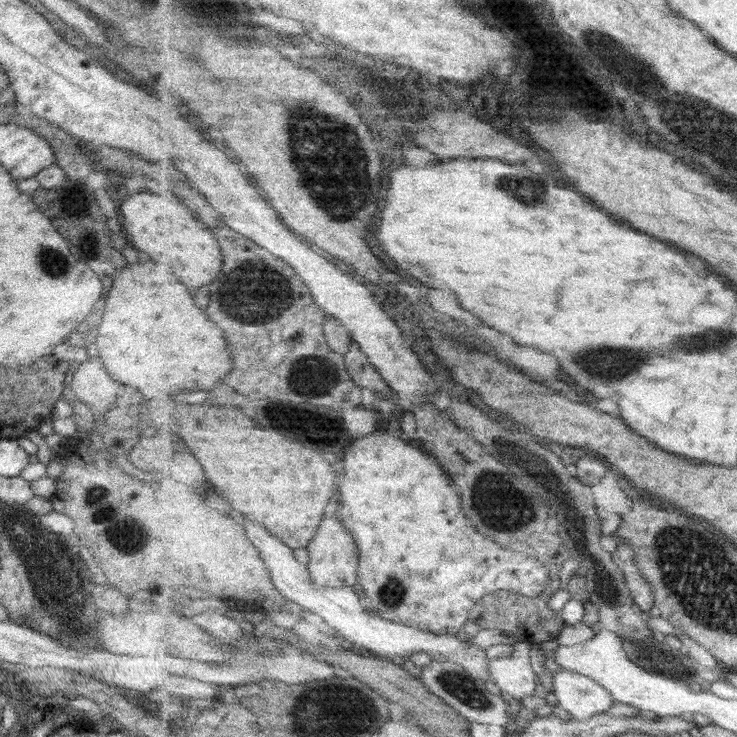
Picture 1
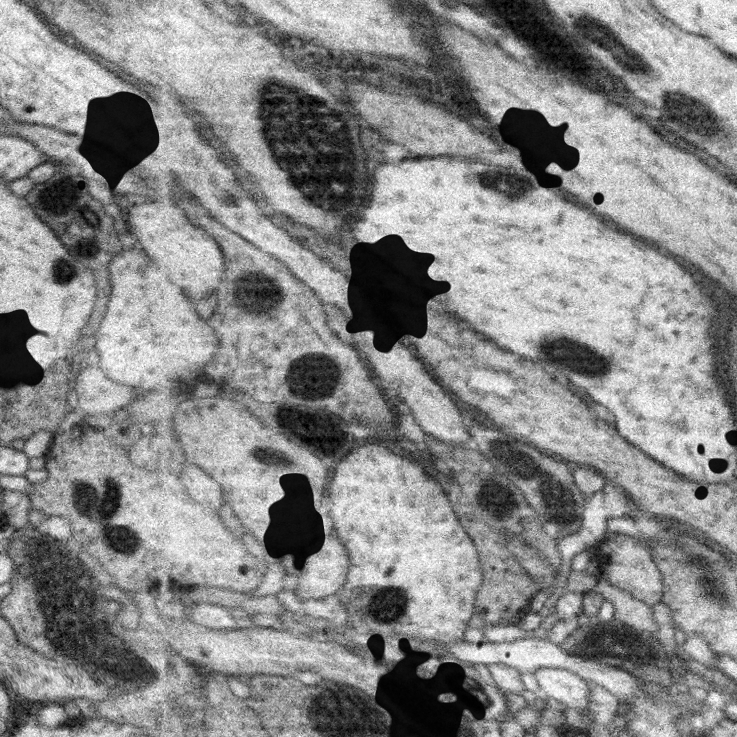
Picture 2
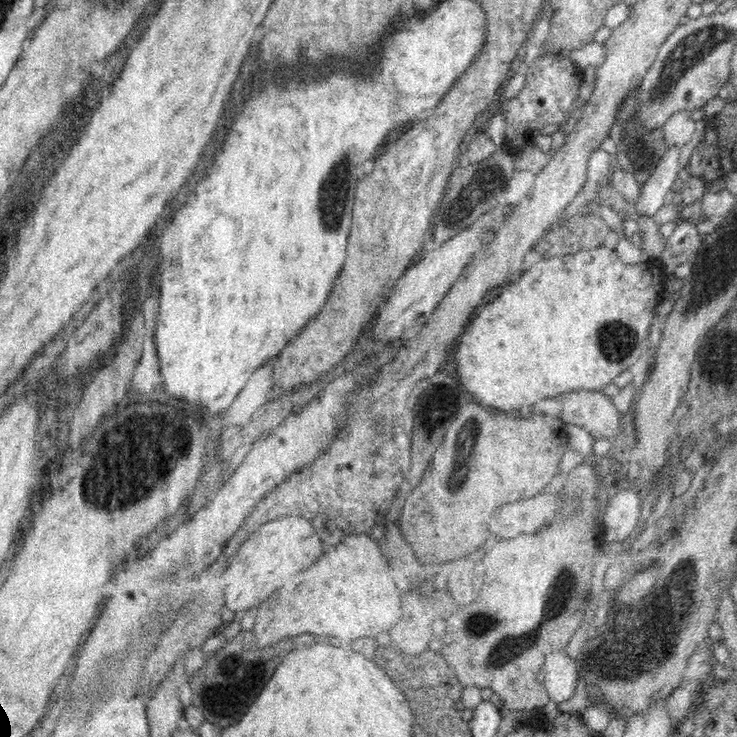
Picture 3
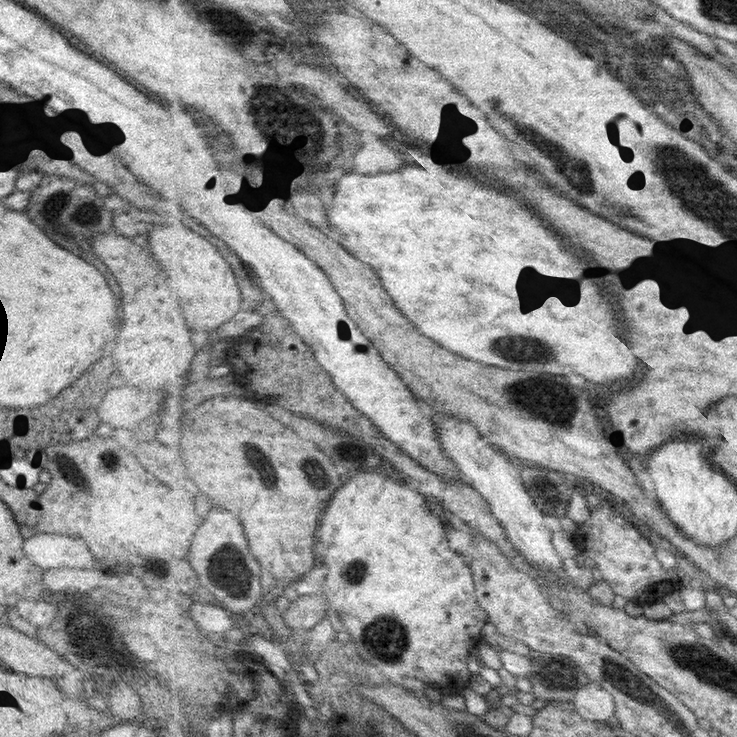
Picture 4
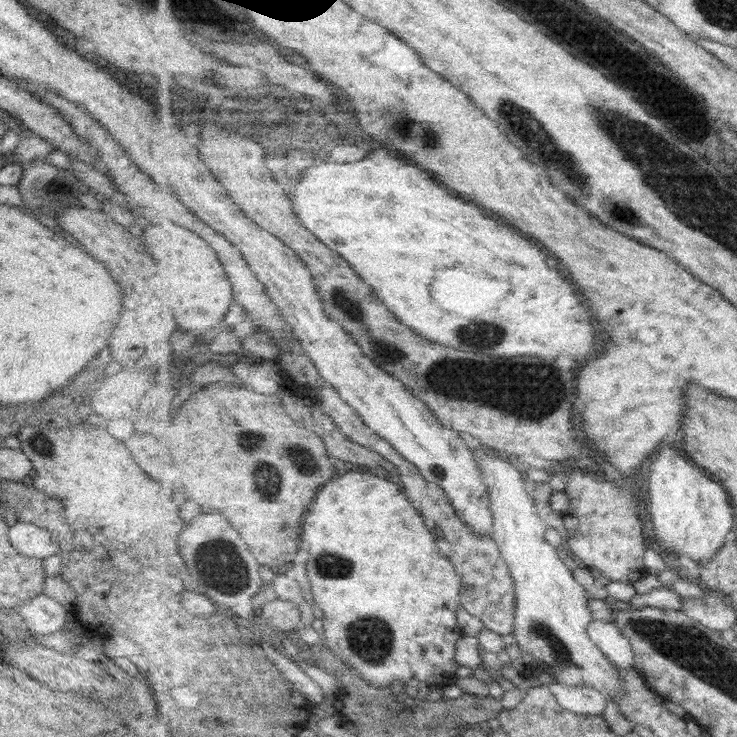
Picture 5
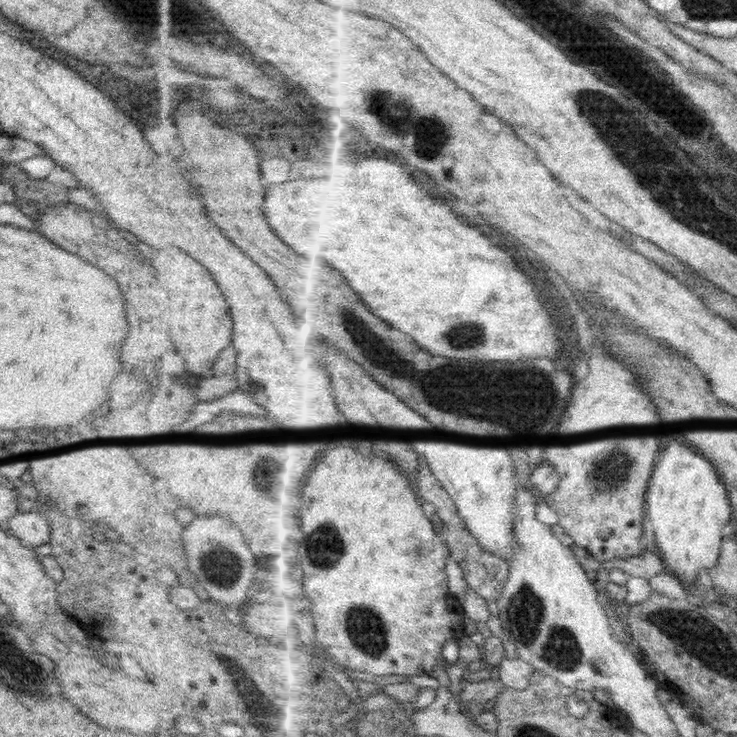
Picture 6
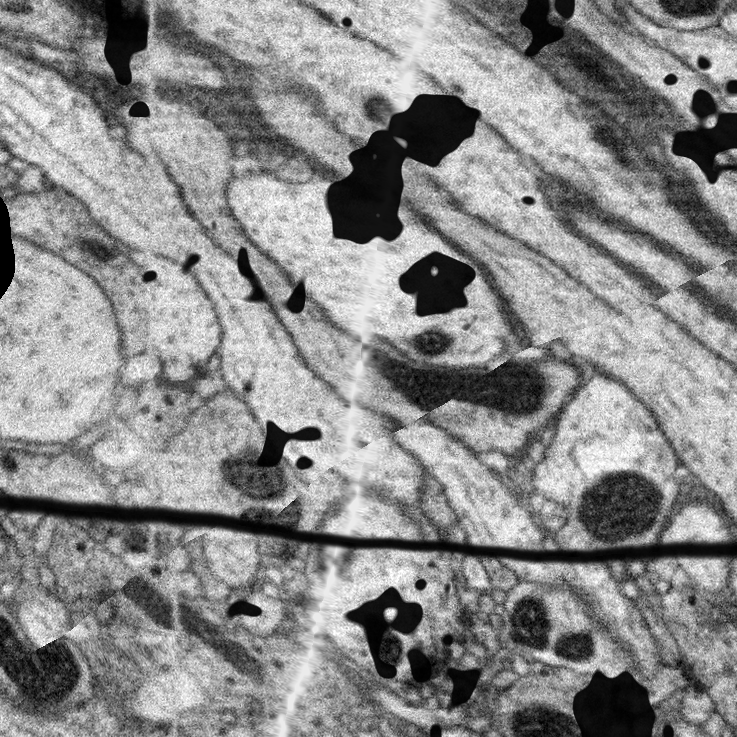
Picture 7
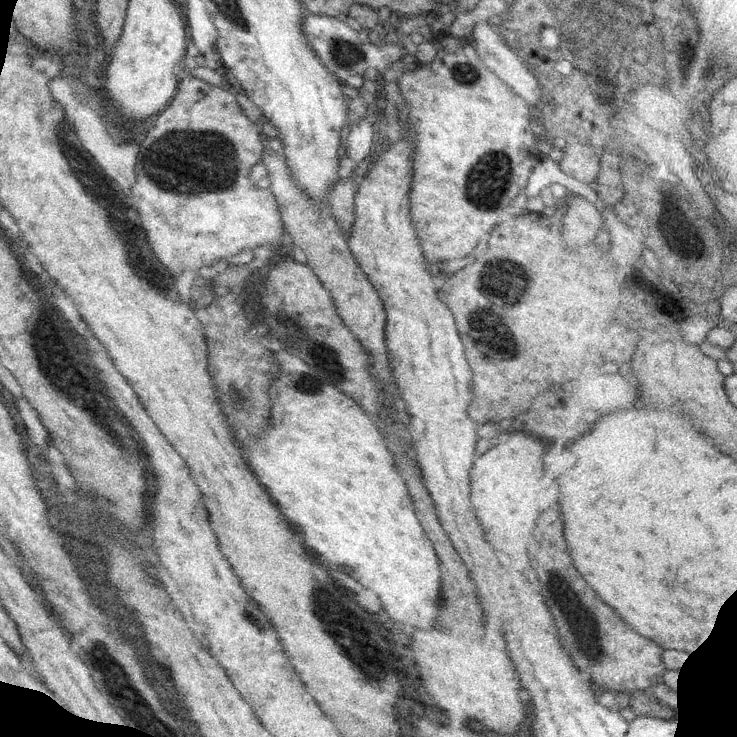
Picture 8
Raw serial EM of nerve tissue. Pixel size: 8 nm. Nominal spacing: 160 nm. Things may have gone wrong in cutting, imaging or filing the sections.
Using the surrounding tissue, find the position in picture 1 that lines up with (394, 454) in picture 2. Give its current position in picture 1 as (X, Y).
(394, 454)

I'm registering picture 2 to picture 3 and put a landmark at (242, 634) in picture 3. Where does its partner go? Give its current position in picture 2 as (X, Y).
(112, 225)

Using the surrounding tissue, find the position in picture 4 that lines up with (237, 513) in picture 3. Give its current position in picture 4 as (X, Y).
(243, 239)

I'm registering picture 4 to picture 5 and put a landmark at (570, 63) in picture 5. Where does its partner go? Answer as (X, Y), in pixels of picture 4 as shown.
(560, 52)

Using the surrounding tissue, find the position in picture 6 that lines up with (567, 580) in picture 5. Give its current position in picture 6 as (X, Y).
(567, 560)

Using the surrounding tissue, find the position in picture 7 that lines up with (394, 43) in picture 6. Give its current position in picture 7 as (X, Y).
(380, 62)

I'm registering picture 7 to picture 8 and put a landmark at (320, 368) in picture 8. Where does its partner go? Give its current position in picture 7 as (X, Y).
(403, 365)

